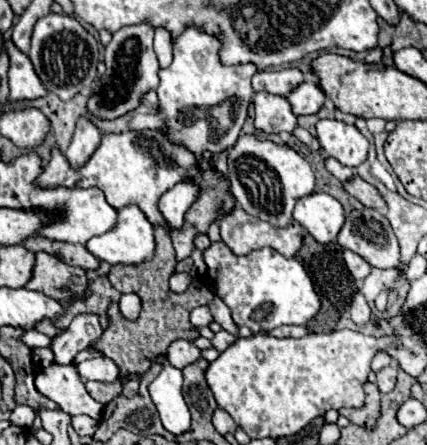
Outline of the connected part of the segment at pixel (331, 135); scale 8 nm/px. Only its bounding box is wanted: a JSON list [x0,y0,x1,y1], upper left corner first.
[317,118,369,166]

